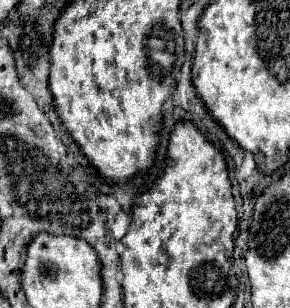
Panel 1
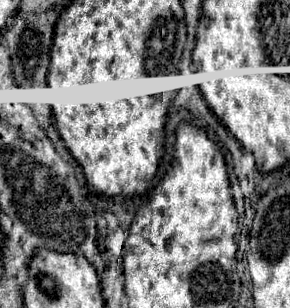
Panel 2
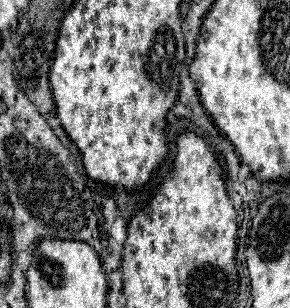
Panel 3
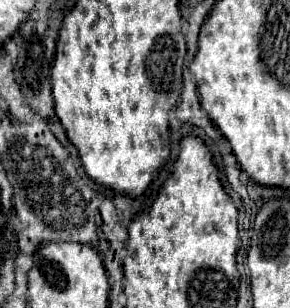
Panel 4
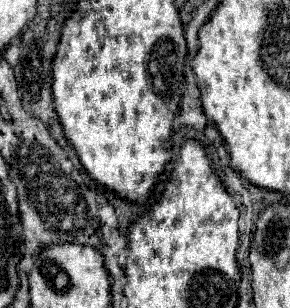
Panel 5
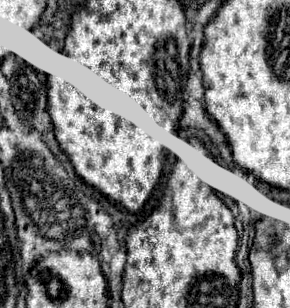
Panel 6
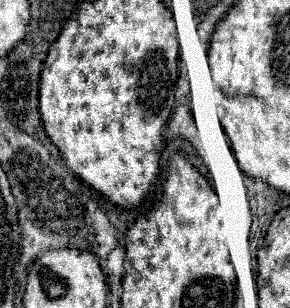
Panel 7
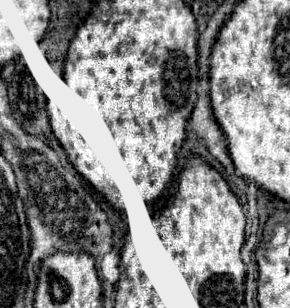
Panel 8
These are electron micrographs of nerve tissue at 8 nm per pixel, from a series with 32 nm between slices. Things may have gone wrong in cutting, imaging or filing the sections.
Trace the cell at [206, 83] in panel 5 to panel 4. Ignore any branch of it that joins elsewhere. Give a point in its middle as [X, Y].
[256, 72]

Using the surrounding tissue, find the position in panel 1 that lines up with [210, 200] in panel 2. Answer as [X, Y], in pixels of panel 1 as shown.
[208, 201]

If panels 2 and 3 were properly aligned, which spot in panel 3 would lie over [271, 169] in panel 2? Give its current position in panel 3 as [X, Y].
[269, 174]

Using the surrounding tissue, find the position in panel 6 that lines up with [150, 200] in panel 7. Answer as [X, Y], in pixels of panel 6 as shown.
[151, 205]

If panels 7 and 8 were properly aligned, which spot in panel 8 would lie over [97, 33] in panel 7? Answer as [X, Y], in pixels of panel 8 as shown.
[112, 28]

